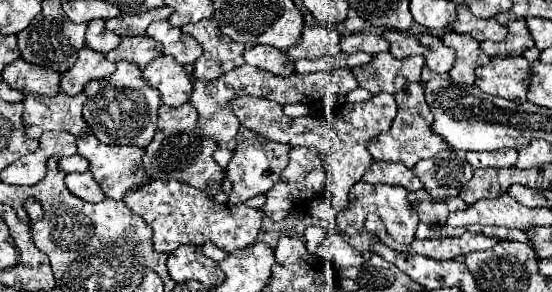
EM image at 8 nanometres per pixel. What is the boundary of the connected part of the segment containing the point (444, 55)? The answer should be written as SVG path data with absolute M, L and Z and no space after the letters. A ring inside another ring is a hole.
M428 32L420 34L418 40L420 40L422 46L428 46L428 52L424 54L428 68L432 72L438 72L438 74L450 72L450 68L454 64L454 50L452 48L446 48L440 38L436 38L436 36L428 34Z

